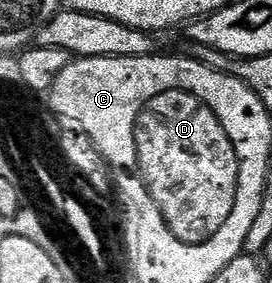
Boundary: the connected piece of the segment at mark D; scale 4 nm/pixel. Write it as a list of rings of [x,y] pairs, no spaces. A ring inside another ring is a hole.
[[[168,90],[152,97],[140,110],[135,140],[137,166],[144,173],[142,183],[149,191],[150,201],[157,204],[158,213],[164,217],[165,226],[185,246],[206,243],[226,223],[234,208],[238,186],[238,154],[218,117],[194,94],[185,90]]]

